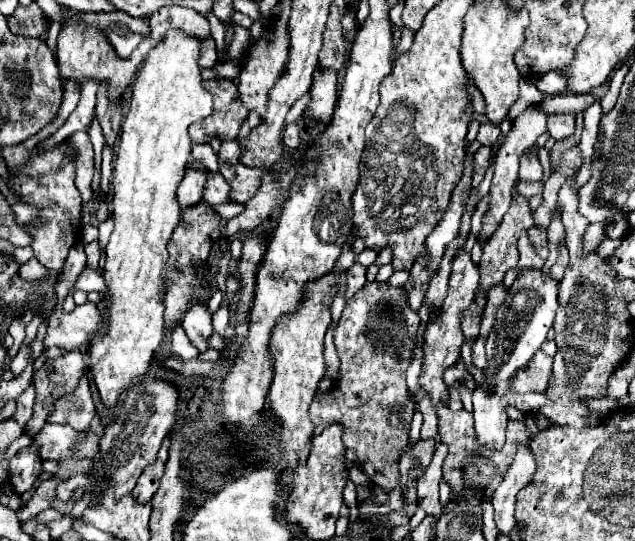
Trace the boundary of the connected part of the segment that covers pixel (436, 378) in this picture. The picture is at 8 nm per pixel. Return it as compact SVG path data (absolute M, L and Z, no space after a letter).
M462 246L454 260L452 260L452 274L450 274L450 290L446 300L442 302L442 306L438 310L434 310L434 318L428 322L426 326L426 348L424 348L424 362L426 362L426 370L420 374L420 384L424 390L430 392L434 406L438 402L446 402L448 400L448 386L444 382L444 370L454 366L460 360L460 346L464 342L464 334L462 334L462 312L468 310L474 302L476 290L480 284L480 272L478 266L472 262L470 252Z

